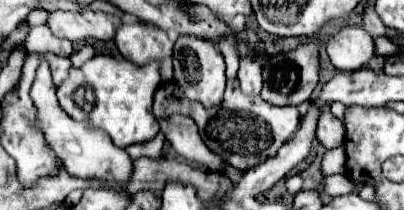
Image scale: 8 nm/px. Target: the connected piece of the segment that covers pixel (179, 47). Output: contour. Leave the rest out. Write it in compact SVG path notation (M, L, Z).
M179 37L173 49L173 71L175 83L181 87L187 99L199 101L203 107L219 107L225 91L225 61L215 45L197 37Z

